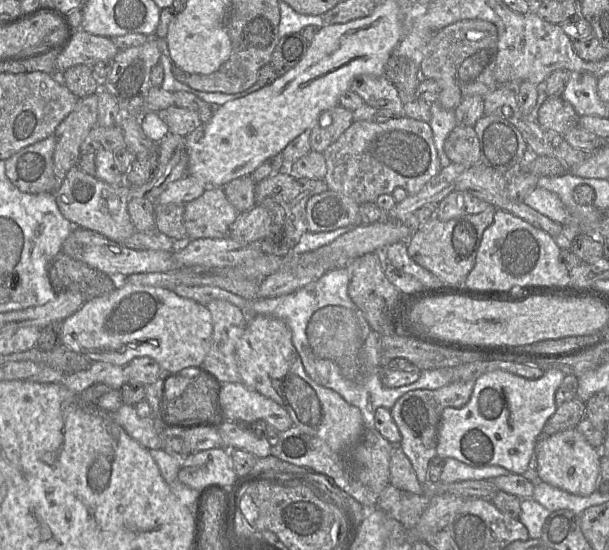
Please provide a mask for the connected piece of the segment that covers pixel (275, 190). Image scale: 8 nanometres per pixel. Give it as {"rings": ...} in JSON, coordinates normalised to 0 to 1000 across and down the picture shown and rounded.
{"rings":[[[463,309],[420,333],[419,371],[440,382],[447,405],[442,422],[425,436],[425,453],[432,462],[475,469],[479,451],[502,422],[502,369],[512,356],[539,344],[532,325],[486,324],[473,309]]]}

